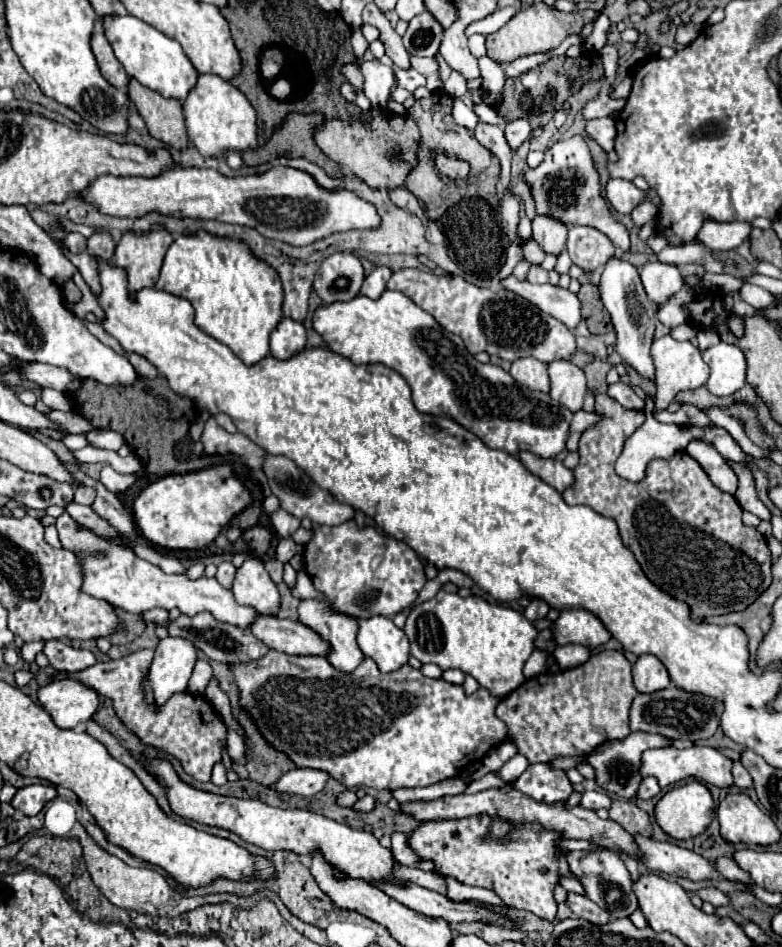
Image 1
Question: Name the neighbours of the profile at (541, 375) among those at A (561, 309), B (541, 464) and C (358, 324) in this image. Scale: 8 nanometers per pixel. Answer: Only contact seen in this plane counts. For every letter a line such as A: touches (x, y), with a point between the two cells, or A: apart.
A: apart
B: apart
C: touches (525, 384)

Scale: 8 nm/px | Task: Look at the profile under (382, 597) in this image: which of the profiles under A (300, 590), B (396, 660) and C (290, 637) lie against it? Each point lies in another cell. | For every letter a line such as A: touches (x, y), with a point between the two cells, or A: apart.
A: touches (313, 584)
B: touches (375, 614)
C: apart

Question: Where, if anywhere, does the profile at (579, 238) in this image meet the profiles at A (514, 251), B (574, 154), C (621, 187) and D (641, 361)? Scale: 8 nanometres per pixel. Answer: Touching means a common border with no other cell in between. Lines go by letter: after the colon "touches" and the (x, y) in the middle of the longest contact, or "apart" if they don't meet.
A: apart
B: touches (600, 231)
C: apart
D: touches (608, 260)

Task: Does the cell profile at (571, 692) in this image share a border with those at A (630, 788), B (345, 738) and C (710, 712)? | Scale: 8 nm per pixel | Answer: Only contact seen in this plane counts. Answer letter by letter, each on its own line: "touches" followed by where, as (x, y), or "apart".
A: touches (608, 740)
B: touches (501, 720)
C: touches (628, 712)

